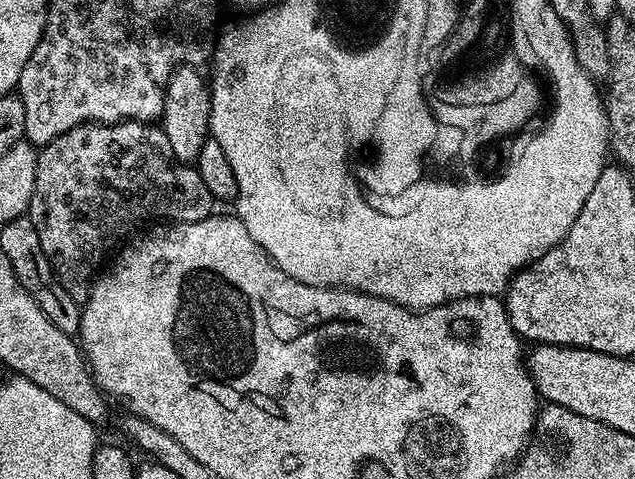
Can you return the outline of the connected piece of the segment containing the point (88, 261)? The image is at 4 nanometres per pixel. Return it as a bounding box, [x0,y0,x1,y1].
[28,120,214,302]

